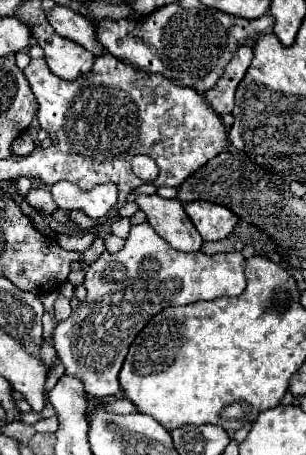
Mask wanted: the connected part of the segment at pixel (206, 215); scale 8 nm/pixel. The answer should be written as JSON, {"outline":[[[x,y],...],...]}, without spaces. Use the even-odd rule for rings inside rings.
{"outline":[[[191,201],[185,205],[189,219],[203,237],[203,241],[225,239],[237,225],[239,217],[223,205],[211,201]]]}

